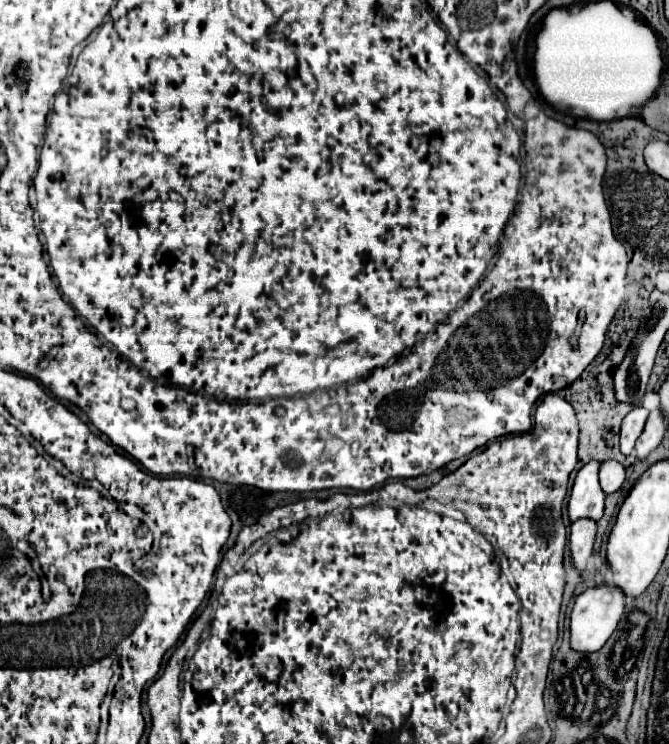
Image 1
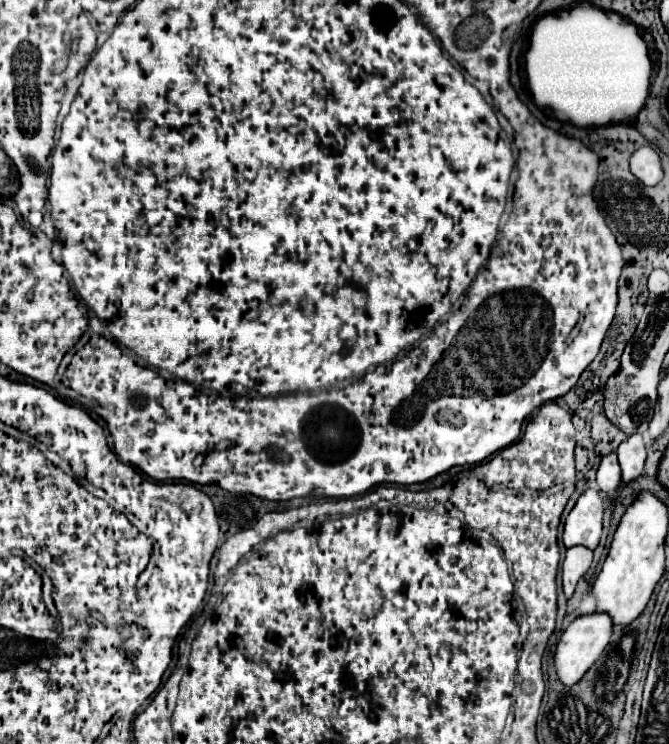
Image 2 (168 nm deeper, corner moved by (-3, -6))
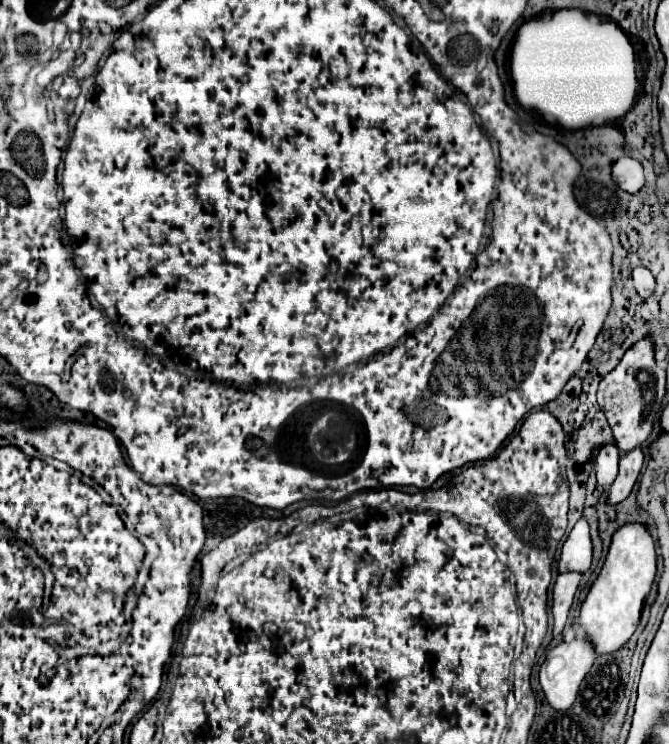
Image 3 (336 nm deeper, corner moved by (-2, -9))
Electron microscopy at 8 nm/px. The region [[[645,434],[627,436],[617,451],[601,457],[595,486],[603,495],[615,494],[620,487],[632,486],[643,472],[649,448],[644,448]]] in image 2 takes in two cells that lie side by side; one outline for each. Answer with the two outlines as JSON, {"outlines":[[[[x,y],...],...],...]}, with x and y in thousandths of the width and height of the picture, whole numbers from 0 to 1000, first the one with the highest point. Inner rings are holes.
{"outlines":[[[[951,582],[937,586],[934,591],[924,598],[922,616],[928,630],[928,652],[930,655],[945,653],[946,645],[954,644],[957,636],[961,634],[963,621],[970,602],[963,602],[964,583]]],[[[907,609],[898,614],[889,641],[889,653],[901,665],[919,664],[928,652],[928,630],[922,609]]]]}

